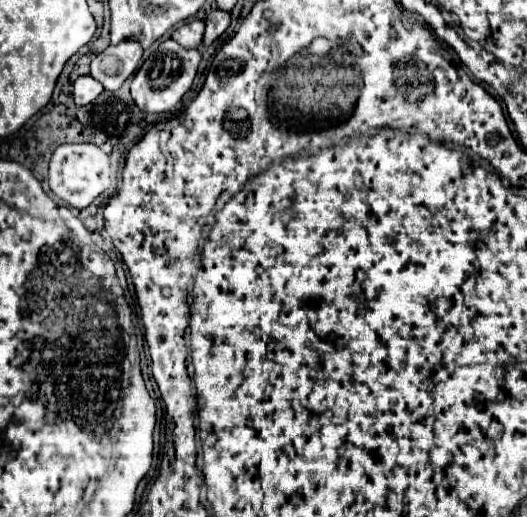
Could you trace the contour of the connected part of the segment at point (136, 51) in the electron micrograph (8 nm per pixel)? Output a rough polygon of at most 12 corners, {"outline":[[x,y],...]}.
{"outline":[[124,40],[96,54],[90,74],[118,90],[138,68],[142,46]]}

